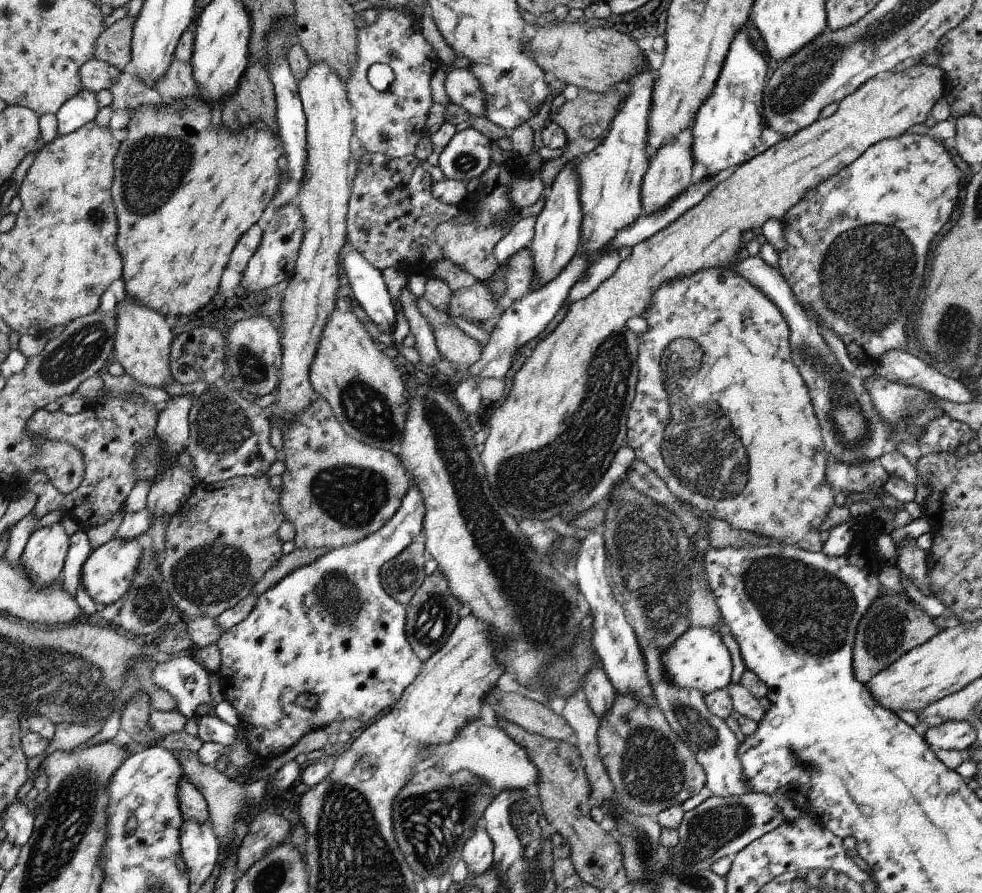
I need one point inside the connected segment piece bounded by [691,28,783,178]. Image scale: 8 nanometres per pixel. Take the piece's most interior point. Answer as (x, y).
(729, 129)

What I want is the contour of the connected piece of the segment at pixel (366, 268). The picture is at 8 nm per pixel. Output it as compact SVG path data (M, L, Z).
M349 244L346 254L343 255L342 266L348 276L354 298L380 332L392 335L396 314L382 271L376 270L374 265L364 258L362 252L354 250Z

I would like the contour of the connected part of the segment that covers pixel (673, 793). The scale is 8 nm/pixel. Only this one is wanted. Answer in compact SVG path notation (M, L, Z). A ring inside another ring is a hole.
M632 694L616 695L610 712L601 720L597 741L618 803L632 814L657 816L666 808L682 805L704 788L706 772L694 752L670 728L657 706L646 706Z

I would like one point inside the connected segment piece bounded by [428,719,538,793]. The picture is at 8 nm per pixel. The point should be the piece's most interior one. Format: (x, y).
(489, 753)

